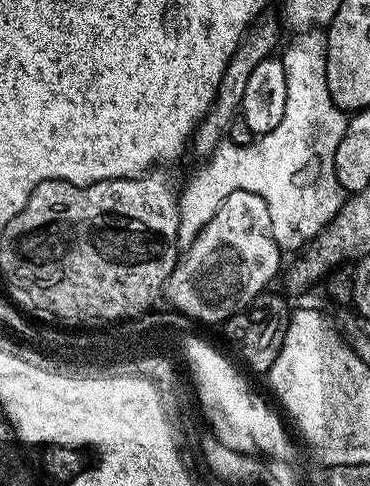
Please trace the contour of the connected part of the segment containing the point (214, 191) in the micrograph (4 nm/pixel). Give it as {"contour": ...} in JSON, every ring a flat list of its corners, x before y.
{"contour":[[321,32,319,33,302,33,294,41,294,50,291,53,281,54,280,60,284,68,286,68,286,78,288,79,288,103,284,103,284,119,280,119,280,123,276,123,276,127,272,127,270,133,263,133,248,146,236,146,229,143,219,144,213,153,205,158,206,165,202,165,190,178,186,181,186,186,181,186,180,196,178,198,178,243,179,246,185,247,191,245,196,239,200,228,198,222,198,201,211,201,217,203,228,199,228,195,232,195,235,191,252,191,252,195,260,195,260,199,264,199,264,203,268,203,268,215,270,216,270,226,272,227,272,235,274,242,277,243,279,250,287,251,293,245,297,247,305,247,317,237,321,229,325,229,329,221,334,218,340,211,344,200,344,190,340,187,340,183,336,179,336,167,334,160,336,159,336,147,340,147,340,139,344,139,346,134,347,114,338,108,338,104,332,99,332,95,328,91,328,79,326,78,326,39]]}

